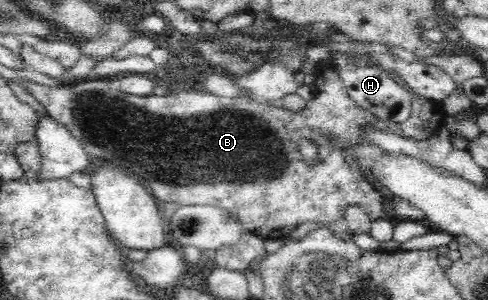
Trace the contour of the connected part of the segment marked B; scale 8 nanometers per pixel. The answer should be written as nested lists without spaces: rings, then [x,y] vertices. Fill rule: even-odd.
[[[332,60],[318,64],[310,78],[313,98],[300,111],[290,111],[277,104],[255,102],[244,95],[237,98],[218,96],[201,91],[195,86],[193,88],[193,85],[165,96],[137,96],[122,89],[113,91],[108,79],[87,78],[72,87],[64,85],[54,89],[29,81],[20,83],[46,108],[50,118],[64,124],[80,141],[90,159],[104,159],[108,161],[108,165],[116,163],[116,171],[138,175],[142,184],[160,204],[178,202],[182,206],[218,207],[239,222],[246,232],[265,239],[285,238],[298,225],[317,221],[323,223],[339,240],[348,241],[353,236],[343,216],[348,206],[361,207],[373,220],[386,217],[386,195],[382,195],[370,183],[366,173],[362,173],[360,160],[356,156],[356,151],[364,143],[362,129],[368,127],[391,131],[403,138],[424,141],[432,138],[449,119],[443,102],[427,100],[410,91],[411,115],[408,120],[401,123],[378,120],[348,95],[342,83],[341,72]],[[300,138],[320,143],[320,161],[316,165],[308,165],[298,153],[296,142]]]

